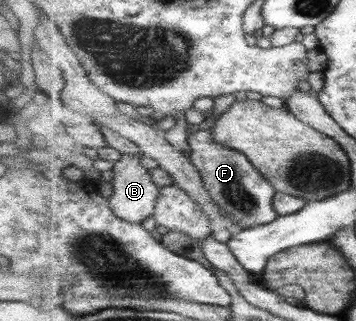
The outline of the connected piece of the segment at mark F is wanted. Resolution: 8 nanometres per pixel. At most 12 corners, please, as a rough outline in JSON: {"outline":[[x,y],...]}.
{"outline":[[190,131],[192,163],[223,212],[272,223],[275,187],[244,153]]}

